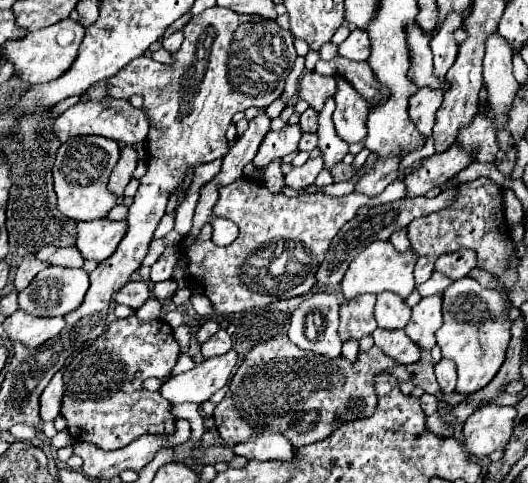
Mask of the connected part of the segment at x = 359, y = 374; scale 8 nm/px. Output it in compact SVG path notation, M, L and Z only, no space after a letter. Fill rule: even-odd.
M278 333L274 339L258 343L248 351L230 381L226 397L214 409L214 425L228 447L246 441L250 433L260 433L262 429L284 433L294 447L322 441L338 429L338 425L366 419L374 413L378 399L372 381L376 373L384 371L392 373L399 382L412 381L426 393L440 395L434 367L428 361L416 361L404 367L376 345L360 351L356 361L348 361L342 355L330 359L314 351L302 351L286 333Z

